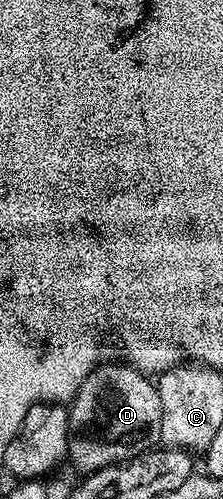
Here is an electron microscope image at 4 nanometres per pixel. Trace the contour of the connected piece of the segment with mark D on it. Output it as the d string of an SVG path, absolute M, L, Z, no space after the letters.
M121 360L113 361L95 366L68 406L71 427L82 426L78 438L76 434L67 441L68 462L86 476L145 453L161 436L157 385L136 367Z

